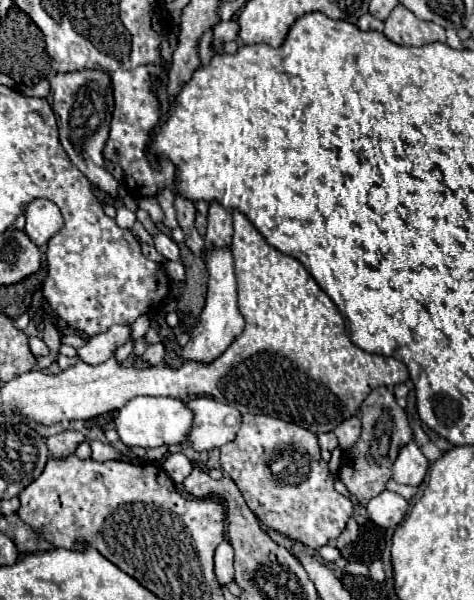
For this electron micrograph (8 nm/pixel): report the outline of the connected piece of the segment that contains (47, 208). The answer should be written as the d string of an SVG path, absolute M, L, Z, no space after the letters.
M33 200L27 206L27 224L25 234L37 244L47 244L61 228L63 228L63 216L55 202L51 200Z

